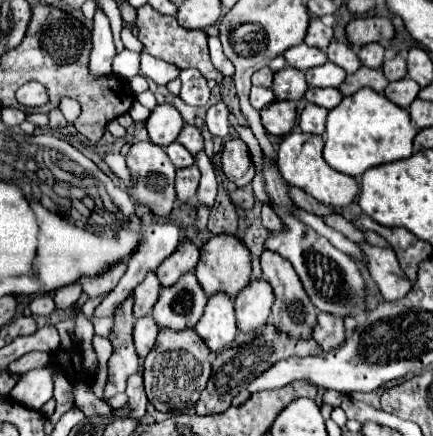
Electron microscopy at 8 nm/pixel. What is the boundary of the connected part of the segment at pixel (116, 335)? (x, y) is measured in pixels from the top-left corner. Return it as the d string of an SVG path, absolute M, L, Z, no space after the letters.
M133 296L125 298L123 304L115 310L113 328L109 332L109 340L113 344L113 354L109 358L109 376L105 386L105 398L115 396L125 390L125 380L129 374L139 370L139 356L133 346Z

